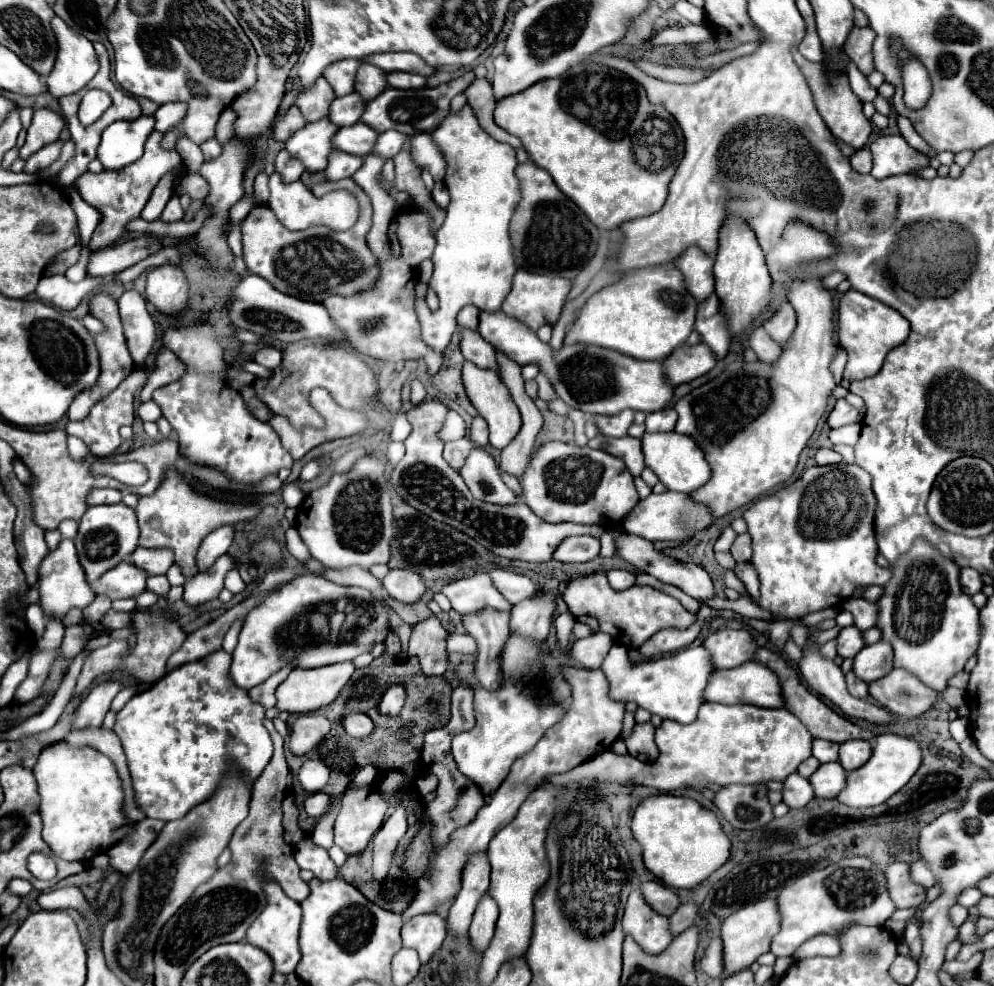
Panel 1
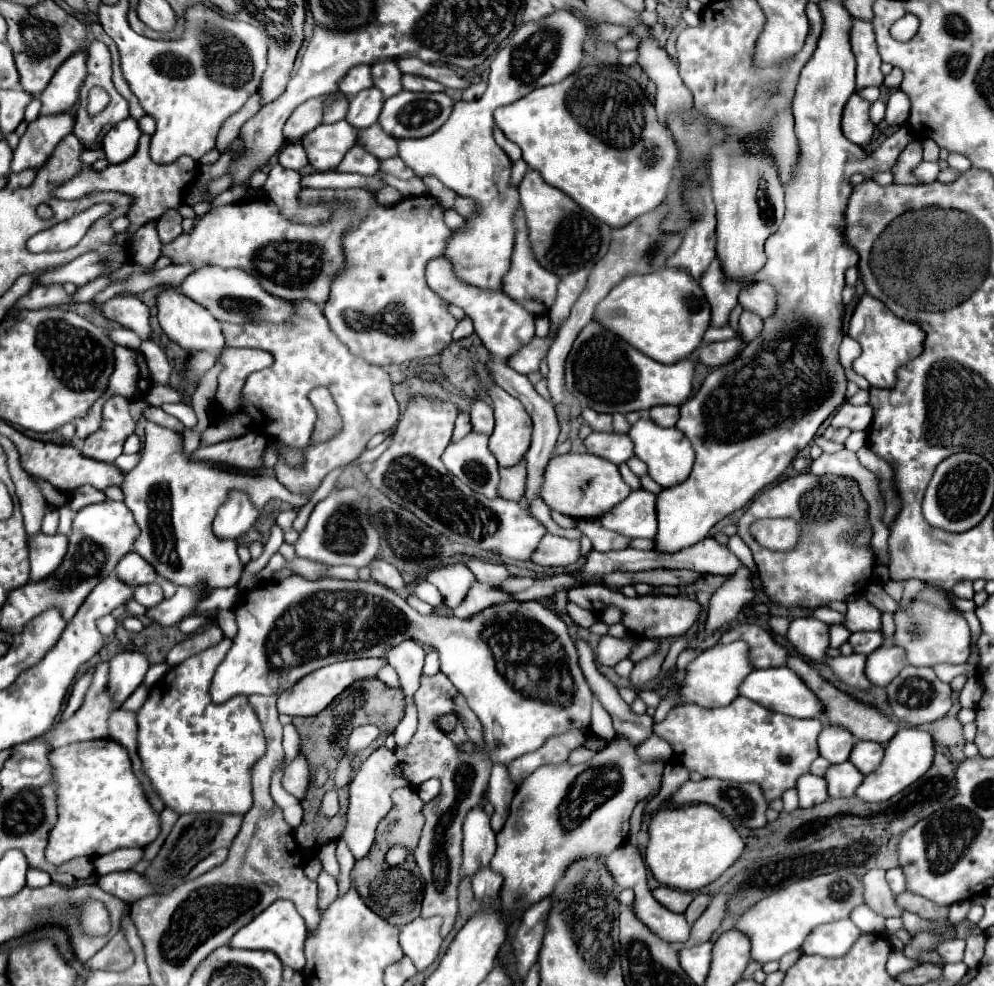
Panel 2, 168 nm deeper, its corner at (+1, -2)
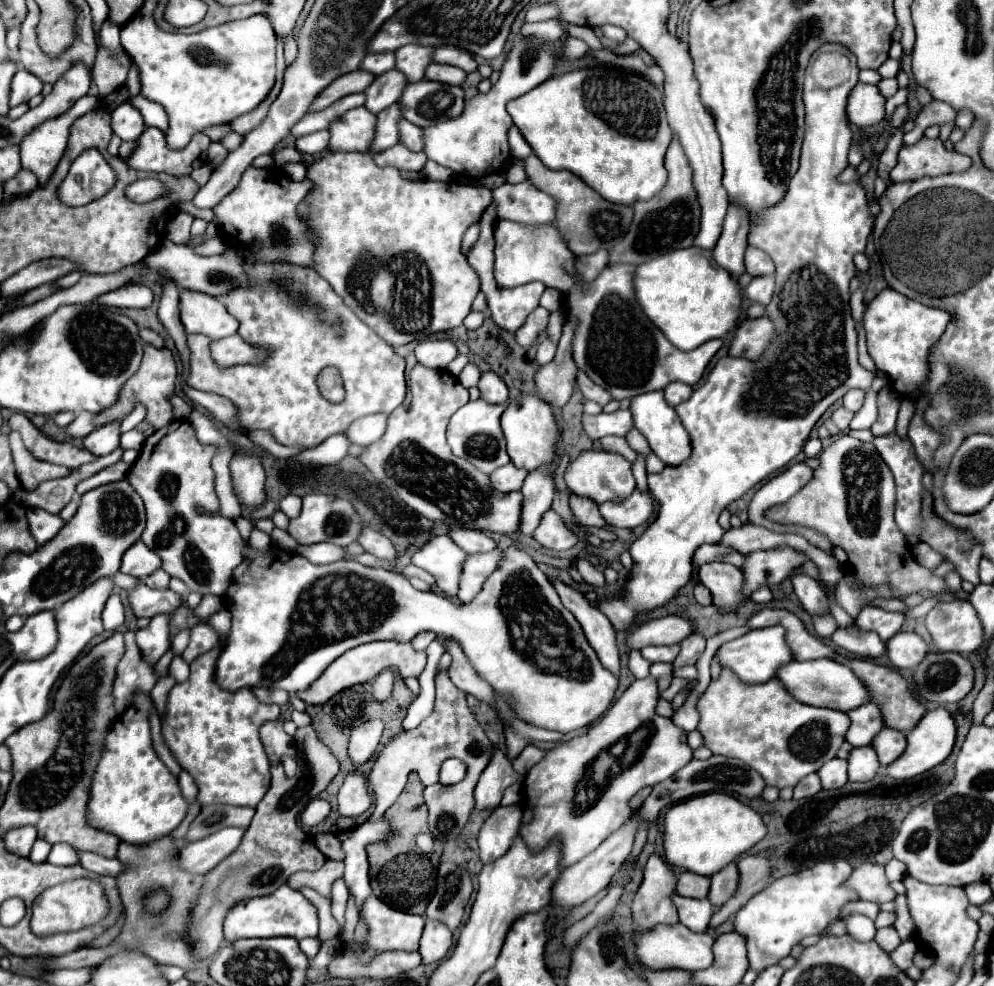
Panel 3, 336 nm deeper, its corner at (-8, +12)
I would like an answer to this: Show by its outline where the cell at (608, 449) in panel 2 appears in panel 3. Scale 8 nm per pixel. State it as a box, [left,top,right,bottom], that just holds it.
[583,410,633,440]

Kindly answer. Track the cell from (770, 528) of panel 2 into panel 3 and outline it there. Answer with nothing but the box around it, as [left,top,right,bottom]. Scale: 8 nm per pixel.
[767,434,969,618]

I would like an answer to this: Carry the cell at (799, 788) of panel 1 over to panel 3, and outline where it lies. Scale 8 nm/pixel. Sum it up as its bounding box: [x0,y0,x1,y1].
[817,758,847,790]

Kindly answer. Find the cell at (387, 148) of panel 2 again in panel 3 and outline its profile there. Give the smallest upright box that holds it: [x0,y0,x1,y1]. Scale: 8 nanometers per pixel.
[399,118,423,152]

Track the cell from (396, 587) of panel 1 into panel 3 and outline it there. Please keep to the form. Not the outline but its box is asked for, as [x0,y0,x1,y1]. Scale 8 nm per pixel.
[359,528,397,562]

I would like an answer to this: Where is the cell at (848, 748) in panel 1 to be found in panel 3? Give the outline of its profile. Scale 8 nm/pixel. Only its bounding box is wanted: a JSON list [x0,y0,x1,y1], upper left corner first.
[871,728,905,766]

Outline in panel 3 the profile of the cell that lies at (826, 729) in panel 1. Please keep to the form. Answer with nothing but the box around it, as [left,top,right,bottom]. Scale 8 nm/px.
[833,654,925,732]

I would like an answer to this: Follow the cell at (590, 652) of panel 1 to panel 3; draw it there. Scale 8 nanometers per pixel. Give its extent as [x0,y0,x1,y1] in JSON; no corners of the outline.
[627,616,691,650]

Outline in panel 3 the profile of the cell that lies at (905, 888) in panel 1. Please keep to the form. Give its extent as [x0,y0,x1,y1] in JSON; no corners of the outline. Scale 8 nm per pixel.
[851,862,895,904]

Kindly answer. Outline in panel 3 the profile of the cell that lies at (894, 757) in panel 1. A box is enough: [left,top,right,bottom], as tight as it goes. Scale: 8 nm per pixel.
[883,708,955,780]

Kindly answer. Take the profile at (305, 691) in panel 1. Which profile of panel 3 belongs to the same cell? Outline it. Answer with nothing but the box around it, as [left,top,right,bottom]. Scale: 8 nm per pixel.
[297,642,425,704]

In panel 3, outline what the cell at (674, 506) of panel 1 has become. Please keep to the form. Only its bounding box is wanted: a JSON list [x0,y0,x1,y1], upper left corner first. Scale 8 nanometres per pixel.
[599,488,653,528]

